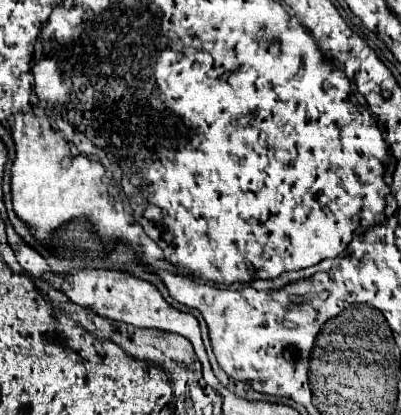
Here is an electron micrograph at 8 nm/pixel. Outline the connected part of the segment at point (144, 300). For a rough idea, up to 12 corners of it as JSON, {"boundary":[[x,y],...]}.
{"boundary":[[109,269],[51,283],[105,319],[191,341],[213,389],[199,321],[173,309],[155,285]]}

